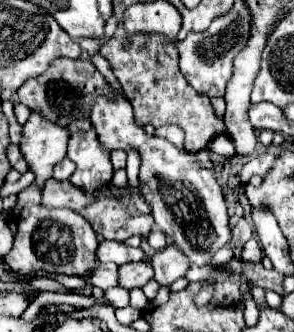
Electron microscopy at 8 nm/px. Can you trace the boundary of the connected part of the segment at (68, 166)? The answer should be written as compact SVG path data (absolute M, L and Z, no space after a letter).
M65 158L65 160L61 160L61 162L55 166L53 178L55 178L55 180L67 180L69 174L73 172L73 168L75 168L75 164L73 164L69 158Z

